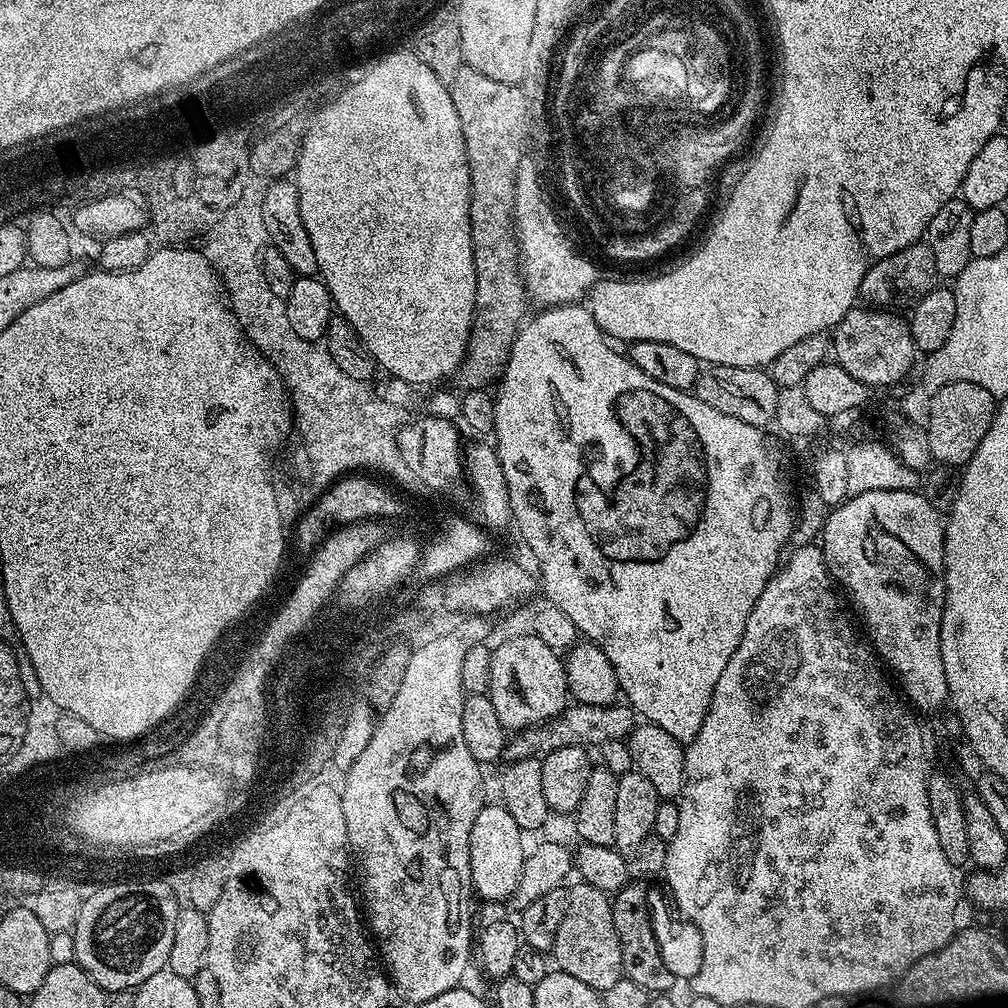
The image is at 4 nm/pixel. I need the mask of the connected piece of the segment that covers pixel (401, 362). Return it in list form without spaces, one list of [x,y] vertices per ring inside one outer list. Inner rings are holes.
[[[408,55],[389,56],[367,75],[367,79],[352,88],[352,92],[337,104],[326,106],[315,113],[312,125],[304,140],[299,141],[300,157],[296,163],[294,183],[299,193],[302,210],[302,226],[310,234],[310,246],[314,246],[314,258],[318,258],[318,276],[330,290],[335,311],[350,322],[362,338],[366,350],[377,365],[386,370],[389,377],[405,380],[408,384],[439,385],[439,380],[455,377],[464,360],[468,339],[472,333],[476,271],[474,270],[474,246],[470,238],[470,166],[466,158],[466,142],[462,138],[462,125],[454,111],[454,102],[448,93],[449,85],[422,62],[422,58]]]

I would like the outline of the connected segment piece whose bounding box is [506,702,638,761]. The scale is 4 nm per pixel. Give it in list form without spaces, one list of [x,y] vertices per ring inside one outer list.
[[[613,702],[604,706],[593,704],[569,703],[563,712],[558,713],[545,724],[523,729],[511,737],[506,744],[506,756],[509,761],[525,760],[531,756],[539,757],[553,752],[562,746],[598,746],[607,740],[624,740],[638,723],[638,716],[627,703]]]

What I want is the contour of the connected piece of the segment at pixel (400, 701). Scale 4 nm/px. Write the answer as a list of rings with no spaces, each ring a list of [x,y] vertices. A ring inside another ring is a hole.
[[[482,617],[457,624],[454,630],[449,630],[445,638],[436,640],[423,651],[416,653],[415,660],[412,660],[411,668],[408,668],[408,674],[404,678],[405,682],[400,689],[400,694],[395,697],[389,709],[379,713],[370,743],[367,744],[366,750],[362,750],[362,754],[358,754],[358,762],[354,762],[348,768],[344,777],[344,791],[341,794],[342,814],[346,814],[348,847],[354,857],[355,867],[356,864],[360,867],[360,876],[364,879],[362,904],[366,909],[366,920],[370,925],[371,935],[378,941],[378,952],[386,965],[386,975],[393,993],[395,995],[397,993],[412,1006],[418,1006],[422,1002],[438,997],[446,990],[459,987],[474,960],[472,908],[468,905],[468,899],[473,899],[474,896],[470,874],[470,830],[474,826],[474,818],[478,818],[478,814],[485,806],[486,797],[484,797],[484,776],[480,773],[483,772],[482,766],[470,755],[470,749],[466,747],[466,741],[462,739],[462,706],[466,695],[462,686],[462,658],[465,657],[464,648],[468,648],[468,645],[483,644],[489,639],[487,637],[488,624],[489,621]]]

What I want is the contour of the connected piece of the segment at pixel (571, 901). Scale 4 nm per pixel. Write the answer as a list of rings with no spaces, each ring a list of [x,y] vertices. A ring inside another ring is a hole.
[[[583,882],[570,888],[566,914],[562,914],[562,926],[558,926],[550,956],[559,971],[578,978],[578,982],[586,982],[586,986],[601,994],[621,983],[622,946],[618,946],[618,930],[614,930],[609,893]]]

